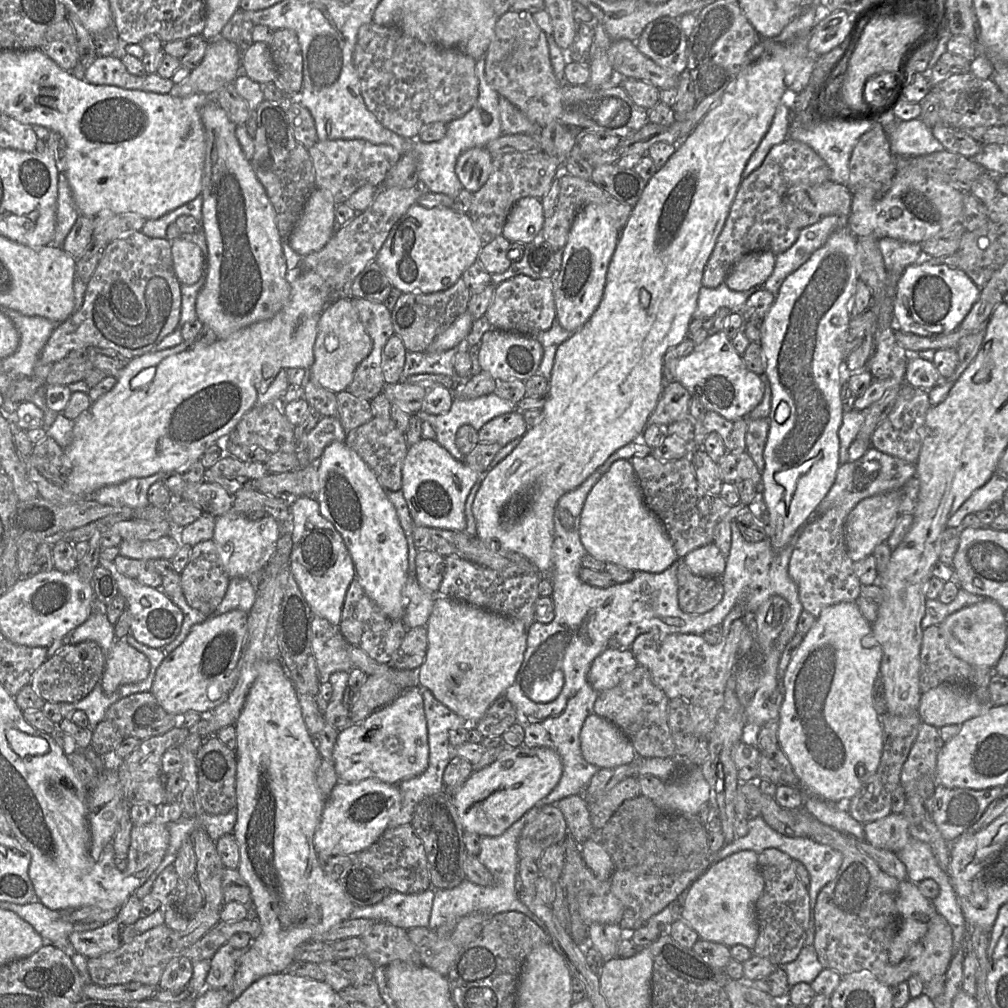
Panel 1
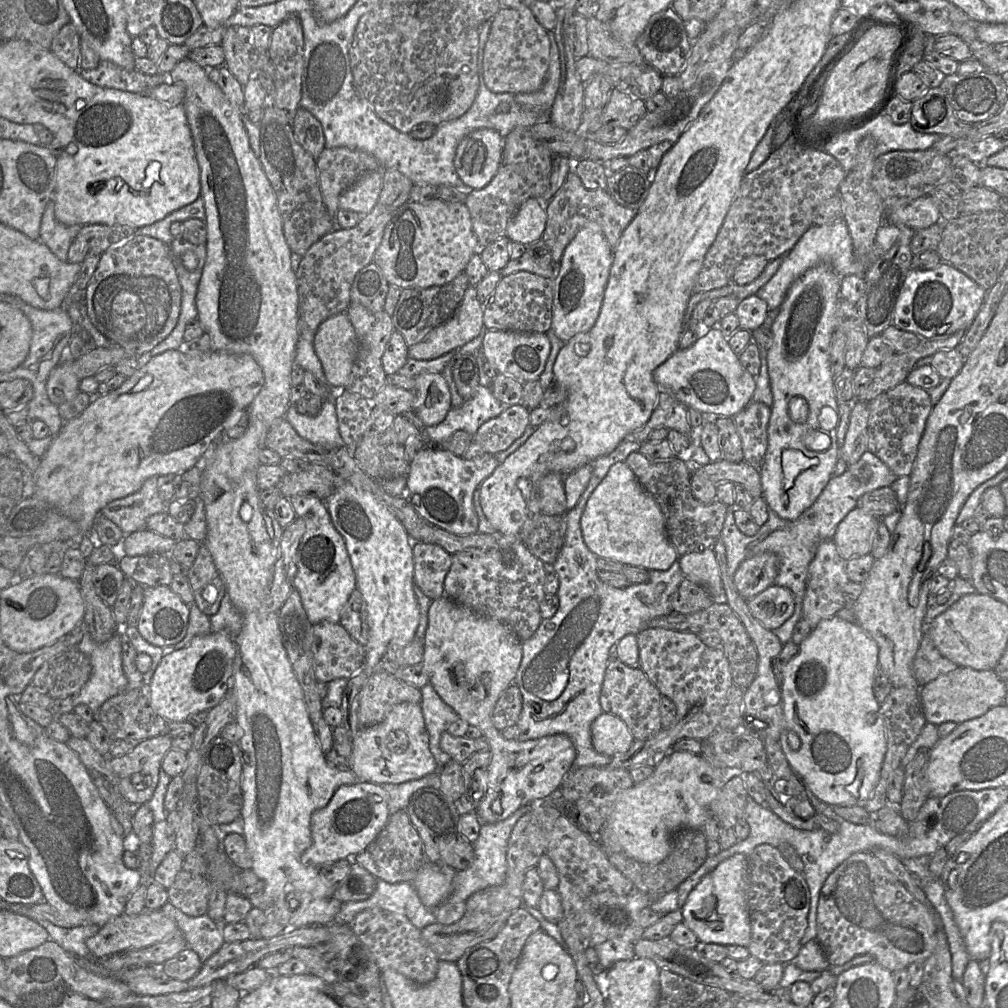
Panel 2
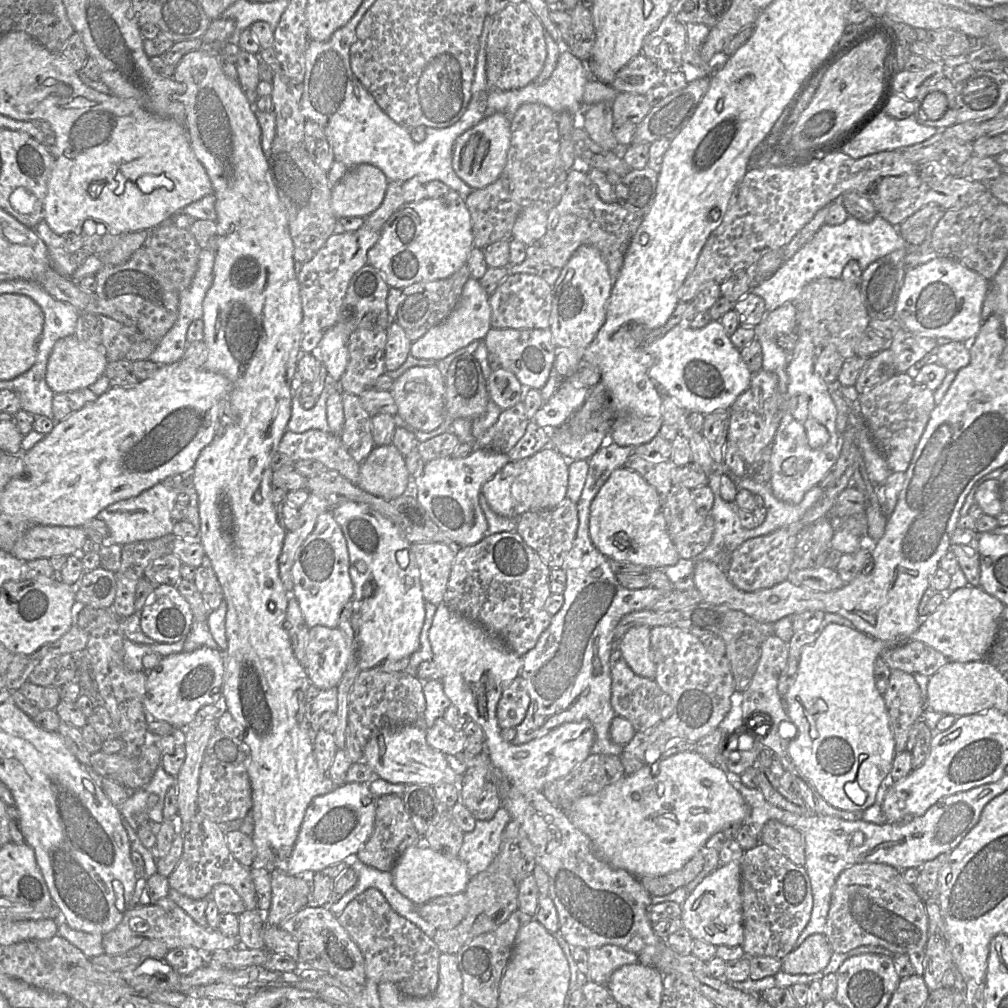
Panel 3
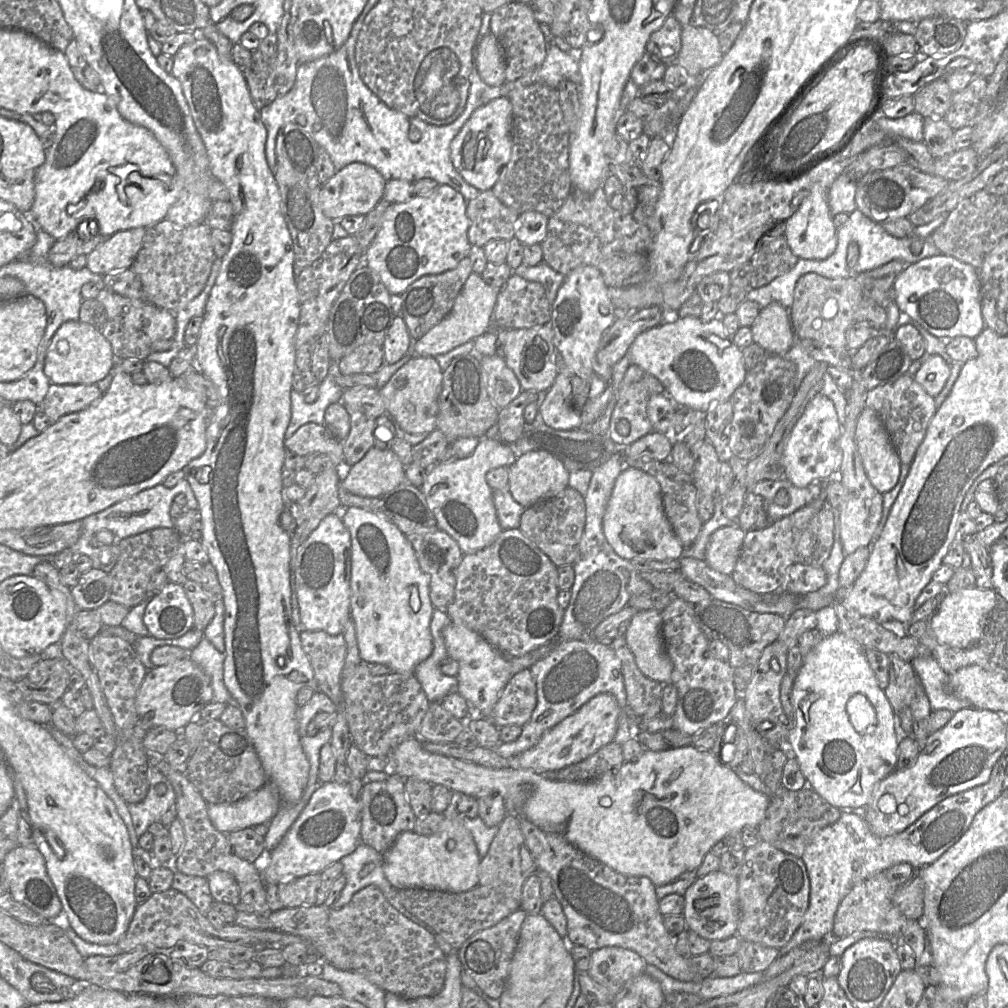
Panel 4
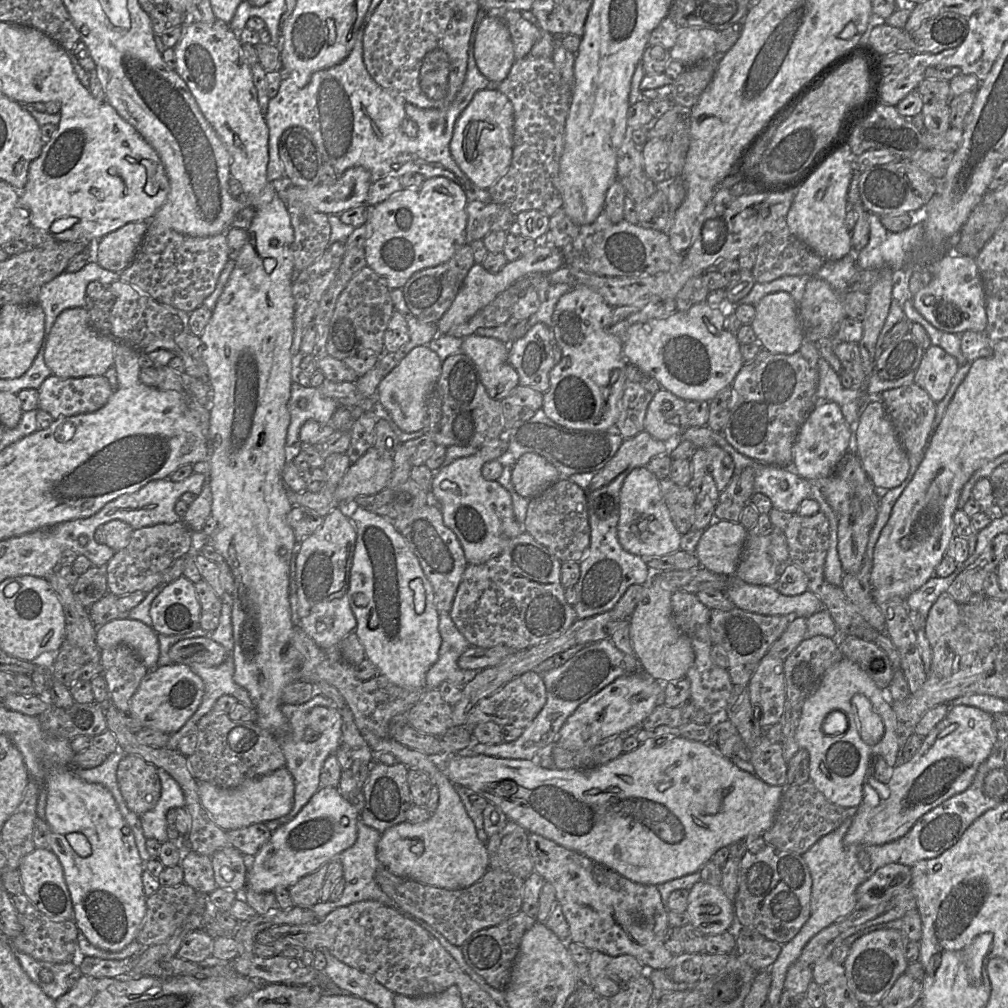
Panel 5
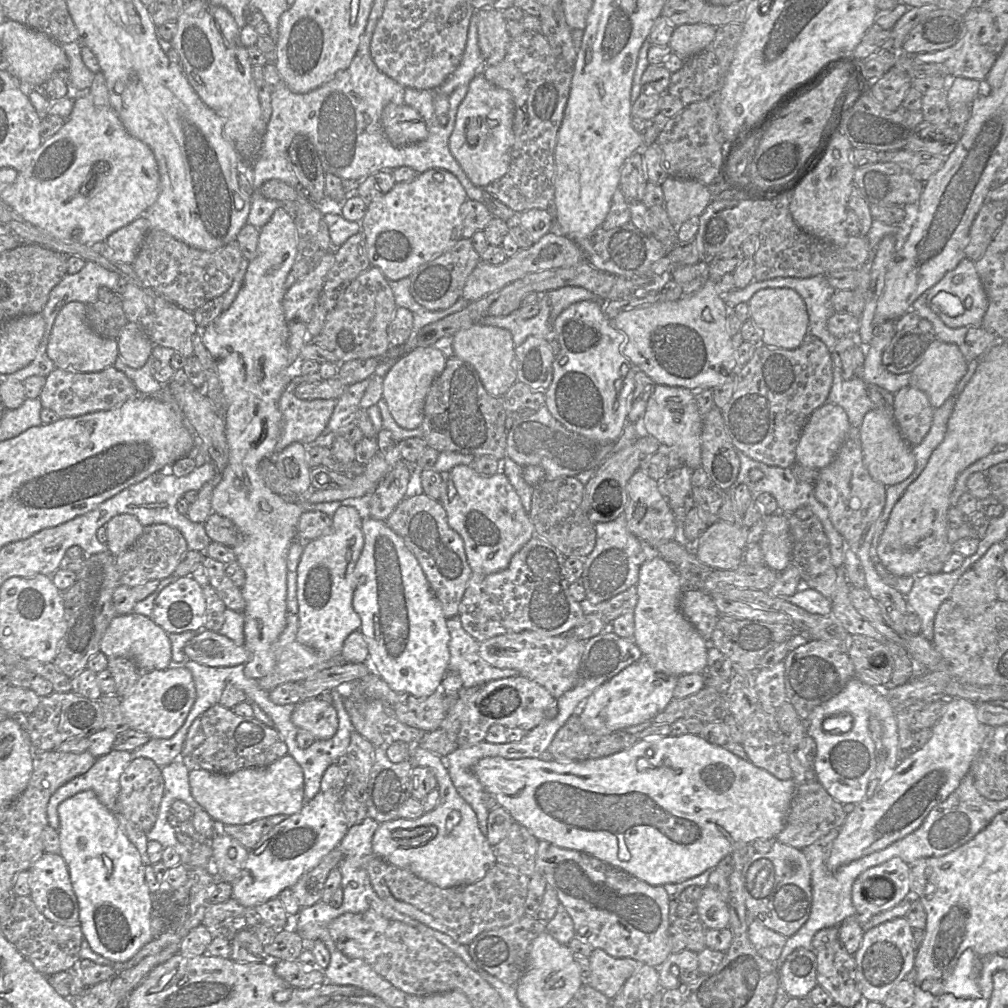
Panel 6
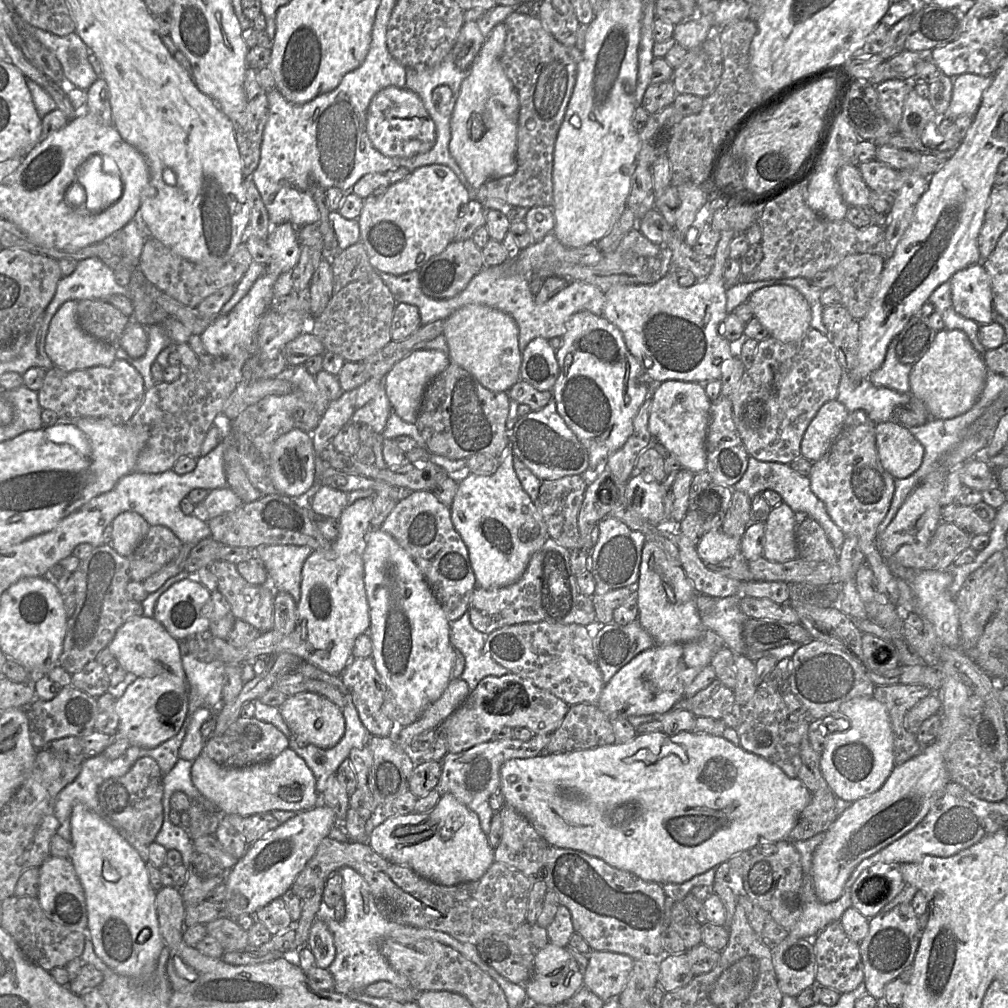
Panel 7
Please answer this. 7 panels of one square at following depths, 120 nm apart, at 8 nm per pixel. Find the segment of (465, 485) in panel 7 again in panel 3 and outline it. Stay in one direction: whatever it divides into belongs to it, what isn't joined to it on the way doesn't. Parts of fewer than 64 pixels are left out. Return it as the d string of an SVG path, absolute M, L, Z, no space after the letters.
M476 447L465 458L436 458L424 464L422 473L409 481L419 504L432 521L459 547L477 544L487 535L488 523L479 504L483 484L510 460L506 453Z

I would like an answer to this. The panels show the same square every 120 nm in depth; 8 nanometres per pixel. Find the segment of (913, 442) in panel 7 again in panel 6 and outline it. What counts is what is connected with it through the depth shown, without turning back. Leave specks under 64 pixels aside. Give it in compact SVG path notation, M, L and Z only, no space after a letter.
M875 408L867 412L859 428L863 462L870 476L884 486L892 486L907 479L915 470L912 446L901 435L893 416Z

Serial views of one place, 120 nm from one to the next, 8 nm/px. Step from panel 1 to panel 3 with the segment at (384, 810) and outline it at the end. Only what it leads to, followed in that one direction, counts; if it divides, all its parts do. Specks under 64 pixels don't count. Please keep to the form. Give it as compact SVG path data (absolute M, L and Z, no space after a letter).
M344 783L333 791L316 796L306 809L292 854L285 867L289 875L311 875L354 856L370 837L374 828L376 799L367 783Z

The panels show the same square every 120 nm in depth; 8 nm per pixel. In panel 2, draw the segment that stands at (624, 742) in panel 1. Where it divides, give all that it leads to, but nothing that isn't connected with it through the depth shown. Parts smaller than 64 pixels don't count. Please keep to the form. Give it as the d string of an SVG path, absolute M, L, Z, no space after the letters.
M603 712L591 725L591 741L598 753L614 757L627 752L634 737L619 717Z

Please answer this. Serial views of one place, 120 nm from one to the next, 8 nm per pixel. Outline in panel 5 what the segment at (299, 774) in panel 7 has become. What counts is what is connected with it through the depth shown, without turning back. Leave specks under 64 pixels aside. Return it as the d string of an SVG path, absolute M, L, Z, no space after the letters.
M286 767L245 780L234 788L222 788L207 781L197 781L197 786L204 808L214 823L224 831L279 819L288 815L293 807L295 784Z

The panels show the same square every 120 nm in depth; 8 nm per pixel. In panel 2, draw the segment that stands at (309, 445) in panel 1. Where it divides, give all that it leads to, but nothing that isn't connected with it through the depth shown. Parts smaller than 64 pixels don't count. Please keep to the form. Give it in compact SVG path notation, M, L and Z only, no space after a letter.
M334 389L330 397L323 400L322 409L317 416L298 413L295 404L290 404L285 418L303 439L325 448L345 446L340 436L334 403Z

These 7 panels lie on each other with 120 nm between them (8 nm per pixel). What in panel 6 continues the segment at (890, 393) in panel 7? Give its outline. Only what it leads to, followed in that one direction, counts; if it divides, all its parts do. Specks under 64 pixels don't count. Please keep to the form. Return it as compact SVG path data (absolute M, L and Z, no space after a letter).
M833 366L833 382L827 402L841 406L847 413L850 425L860 428L865 414L875 408L866 390L863 378L854 376L846 380L842 367Z

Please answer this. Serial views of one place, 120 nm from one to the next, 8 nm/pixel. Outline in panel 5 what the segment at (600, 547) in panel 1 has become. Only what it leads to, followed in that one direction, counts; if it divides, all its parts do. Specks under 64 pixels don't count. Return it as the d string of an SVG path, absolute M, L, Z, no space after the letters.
M639 467L627 475L621 488L618 540L627 552L639 557L661 557L680 550L682 535L671 519L659 481L647 467Z

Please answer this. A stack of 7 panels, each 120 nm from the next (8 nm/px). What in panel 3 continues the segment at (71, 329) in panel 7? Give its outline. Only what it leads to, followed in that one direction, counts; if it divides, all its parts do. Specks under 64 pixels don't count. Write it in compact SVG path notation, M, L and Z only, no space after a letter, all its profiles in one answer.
M75 335L61 338L54 344L52 352L49 356L46 369L46 383L55 394L88 388L94 384L99 377L104 375L108 362L109 361L103 346L90 347L80 342Z

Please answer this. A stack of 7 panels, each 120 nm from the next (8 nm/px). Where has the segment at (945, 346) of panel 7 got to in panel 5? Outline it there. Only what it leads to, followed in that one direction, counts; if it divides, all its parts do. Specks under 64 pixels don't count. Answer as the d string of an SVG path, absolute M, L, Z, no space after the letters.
M931 345L924 352L921 363L916 370L914 382L926 390L931 398L937 403L945 397L959 367L960 365L952 355L939 346Z

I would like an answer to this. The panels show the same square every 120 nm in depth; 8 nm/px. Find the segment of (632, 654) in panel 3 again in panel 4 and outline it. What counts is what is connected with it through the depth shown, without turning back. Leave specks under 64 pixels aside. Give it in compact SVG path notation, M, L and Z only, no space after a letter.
M655 609L641 610L632 618L624 637L640 671L649 679L665 685L670 683L673 664L664 648L661 626L661 611Z

